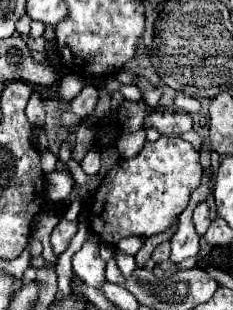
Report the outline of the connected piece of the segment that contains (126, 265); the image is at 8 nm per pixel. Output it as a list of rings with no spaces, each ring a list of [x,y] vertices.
[[[118,251],[118,255],[116,255],[116,263],[118,263],[118,269],[122,271],[122,275],[124,275],[124,277],[130,277],[130,275],[132,275],[132,271],[136,269],[136,261],[134,261],[134,257],[122,255],[120,251]]]

